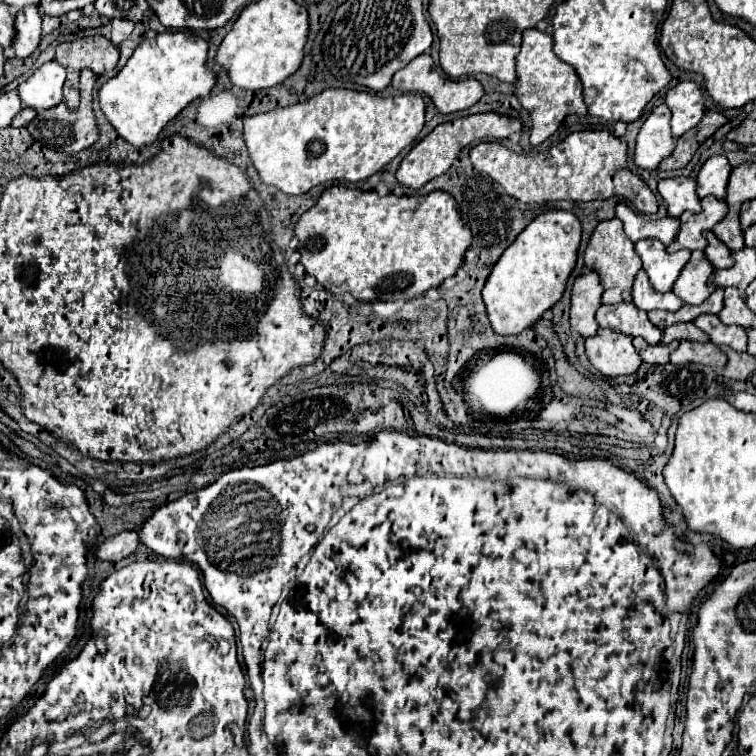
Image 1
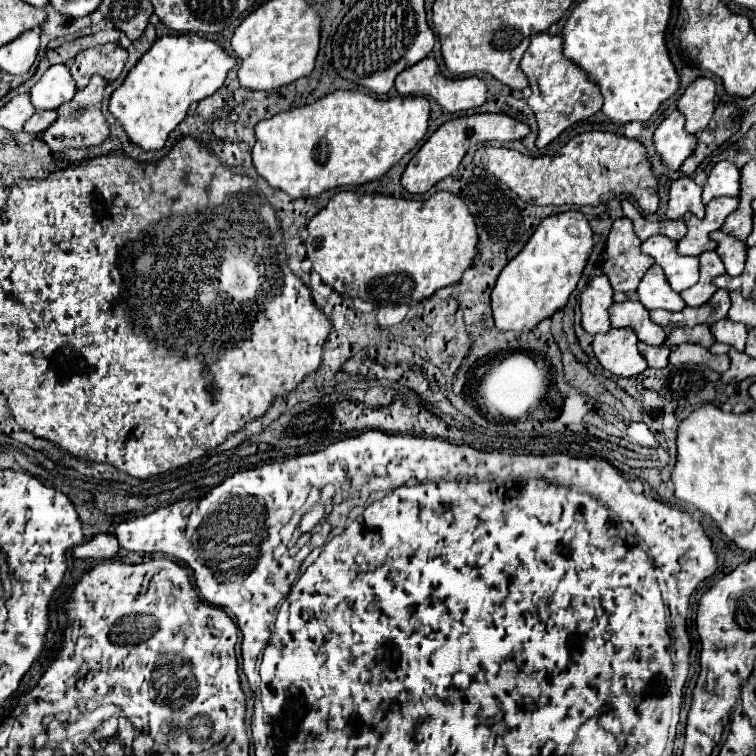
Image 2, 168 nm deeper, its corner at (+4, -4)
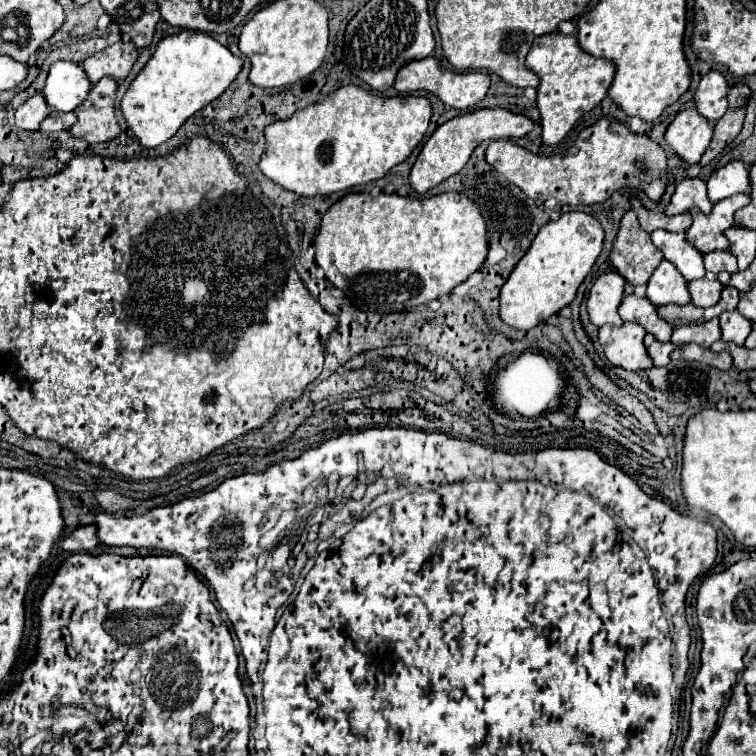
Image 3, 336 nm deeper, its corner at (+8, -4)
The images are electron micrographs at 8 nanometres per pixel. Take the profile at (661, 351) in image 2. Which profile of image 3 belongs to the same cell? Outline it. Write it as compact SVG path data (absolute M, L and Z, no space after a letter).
M645 336L645 348L647 348L647 354L649 358L653 360L653 366L665 366L669 364L669 354L677 348L675 344L663 344L663 342L657 342L653 336Z

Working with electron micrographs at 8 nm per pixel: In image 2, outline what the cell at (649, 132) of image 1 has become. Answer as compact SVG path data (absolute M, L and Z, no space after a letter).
M679 110L669 114L653 136L657 154L671 170L679 170L681 164L693 154L697 148L697 136L685 132L685 116Z

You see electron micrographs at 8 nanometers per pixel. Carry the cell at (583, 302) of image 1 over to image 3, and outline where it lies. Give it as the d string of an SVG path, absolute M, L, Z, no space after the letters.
M605 272L601 274L587 298L587 314L591 324L601 328L603 324L621 326L623 320L617 316L617 306L623 298L625 280L617 272Z

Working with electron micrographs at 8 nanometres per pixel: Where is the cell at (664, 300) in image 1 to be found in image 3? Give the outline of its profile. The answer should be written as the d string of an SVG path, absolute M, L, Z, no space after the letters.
M663 260L657 270L653 272L653 276L647 282L647 298L655 304L655 306L665 306L665 304L689 304L691 296L687 292L687 282L683 280L683 276L677 272L677 268L673 268L673 264L669 264L667 260Z

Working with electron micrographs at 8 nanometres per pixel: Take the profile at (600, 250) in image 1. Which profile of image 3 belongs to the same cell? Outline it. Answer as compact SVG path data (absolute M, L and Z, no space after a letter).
M633 210L621 218L611 250L611 268L619 272L631 286L645 284L657 264L663 260L661 252L649 240L649 234L639 228Z

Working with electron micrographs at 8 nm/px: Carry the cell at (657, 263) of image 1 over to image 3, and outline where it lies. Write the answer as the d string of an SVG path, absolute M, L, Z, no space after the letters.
M655 230L651 234L653 244L663 252L663 258L677 266L687 282L705 276L703 256L685 240L685 234L671 234L665 230Z

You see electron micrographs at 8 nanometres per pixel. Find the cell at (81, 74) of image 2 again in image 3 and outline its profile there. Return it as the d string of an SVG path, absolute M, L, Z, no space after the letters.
M117 42L83 60L81 68L85 70L91 84L101 80L103 76L111 76L113 80L121 82L129 74L137 56L139 56L139 50L135 48L133 42Z

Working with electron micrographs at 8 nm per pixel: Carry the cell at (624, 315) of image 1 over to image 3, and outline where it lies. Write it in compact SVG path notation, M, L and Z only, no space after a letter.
M625 296L621 306L619 306L619 316L625 322L637 322L645 328L647 334L653 334L659 342L669 342L669 336L673 332L673 328L669 324L665 324L665 320L661 320L655 312L657 308L653 304L649 304L647 298L637 298L637 296Z

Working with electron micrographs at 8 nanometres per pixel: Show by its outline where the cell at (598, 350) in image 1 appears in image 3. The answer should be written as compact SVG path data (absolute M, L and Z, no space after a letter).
M625 322L623 326L607 324L599 328L599 342L609 364L631 372L641 372L653 366L645 352L643 336L645 330L637 326L637 322Z

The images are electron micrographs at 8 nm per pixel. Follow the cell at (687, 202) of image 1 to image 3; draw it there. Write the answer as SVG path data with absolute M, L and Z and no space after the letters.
M685 178L677 184L675 194L669 202L669 206L665 208L665 214L675 216L675 214L683 214L689 208L699 208L703 214L711 212L711 202L707 198L707 190L705 190L705 182L699 178Z

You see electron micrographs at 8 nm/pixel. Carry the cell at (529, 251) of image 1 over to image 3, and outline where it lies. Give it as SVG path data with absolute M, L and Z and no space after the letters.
M567 212L555 222L547 222L527 254L517 262L499 294L499 316L515 330L531 330L549 316L565 308L577 294L577 288L593 268L603 246L601 224L585 212Z

